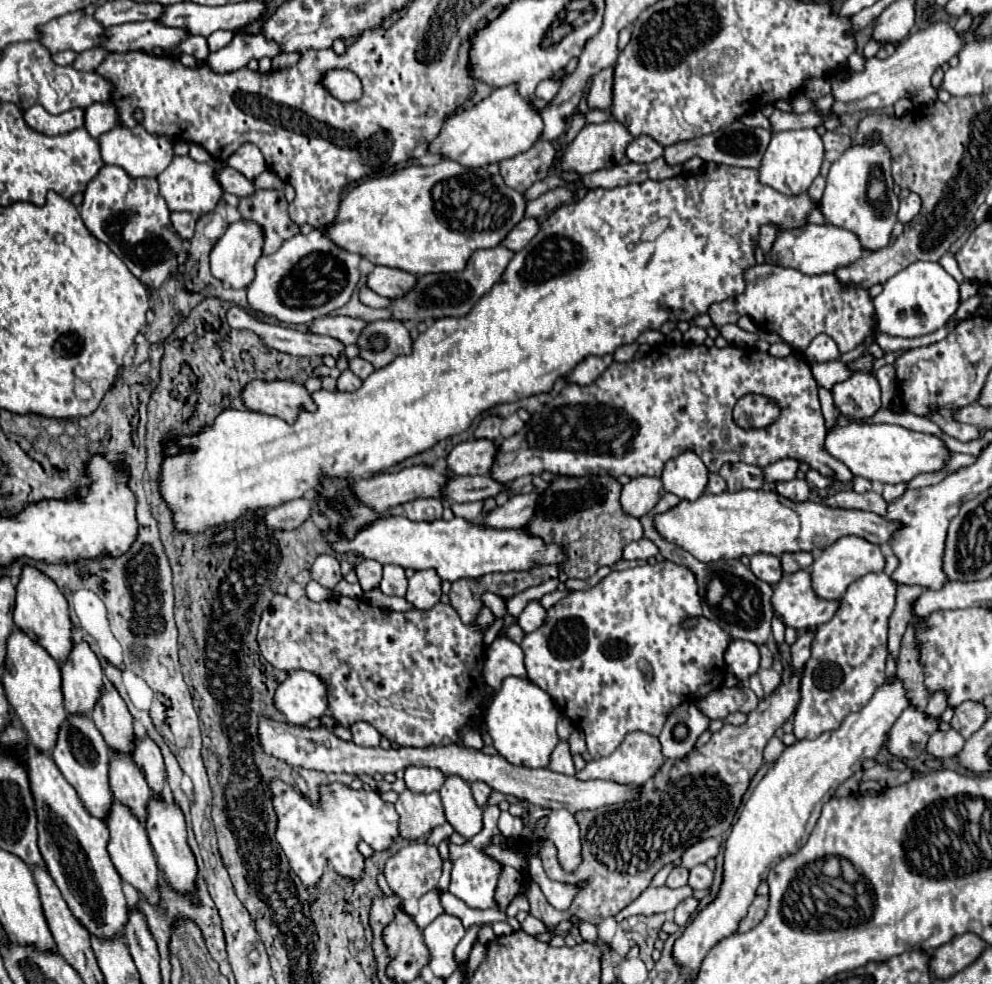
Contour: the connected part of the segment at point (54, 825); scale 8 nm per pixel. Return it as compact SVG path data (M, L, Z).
M7 727L7 731L1 735L1 745L17 747L17 753L27 763L39 819L37 823L39 849L67 907L93 937L99 939L107 939L113 935L123 937L125 925L129 923L129 905L121 887L121 875L117 873L107 851L109 845L107 825L85 813L85 807L81 805L77 791L61 775L51 755L35 749L33 755L29 755L31 747L21 727Z

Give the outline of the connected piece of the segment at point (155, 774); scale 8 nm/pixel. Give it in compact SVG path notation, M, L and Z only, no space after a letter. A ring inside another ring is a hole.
M143 735L141 739L137 739L137 753L133 753L133 759L135 765L141 769L153 795L163 797L163 787L167 783L167 777L165 777L165 763L159 747L147 735Z

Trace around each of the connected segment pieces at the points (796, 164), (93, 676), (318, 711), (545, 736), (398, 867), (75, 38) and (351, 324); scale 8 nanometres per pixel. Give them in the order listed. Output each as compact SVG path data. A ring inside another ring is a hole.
M799 129L799 131L781 131L771 137L771 143L763 155L759 167L759 181L763 185L773 187L783 195L801 195L809 189L813 179L819 175L823 163L823 141L815 129Z
M85 641L75 643L69 661L61 667L65 709L71 715L91 715L103 695L103 669Z
M295 671L279 683L273 703L293 725L305 725L327 711L327 687L313 673Z
M507 677L503 679L501 689L495 693L493 703L487 711L487 731L493 737L493 747L513 765L525 767L545 767L549 753L557 745L557 725L559 711L549 693L527 677Z
M409 843L387 861L385 879L403 901L409 901L435 889L441 871L443 861L437 847L427 843Z
M67 13L55 17L53 21L41 25L39 43L47 47L51 53L73 49L81 53L85 49L93 49L99 45L99 37L103 33L103 25L93 17L81 17L81 13Z
M323 315L319 319L313 319L309 325L309 333L315 335L327 335L333 337L337 341L341 341L343 345L353 345L357 341L357 333L361 333L361 329L367 323L363 319L353 319L353 317L339 317L339 315Z

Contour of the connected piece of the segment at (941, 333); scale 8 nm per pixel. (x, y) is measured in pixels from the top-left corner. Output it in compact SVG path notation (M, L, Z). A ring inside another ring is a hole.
M956 320L929 335L918 338L891 337L883 333L877 333L877 330L875 329L873 332L873 335L875 336L874 341L885 353L927 346L943 340L961 321L962 320Z

